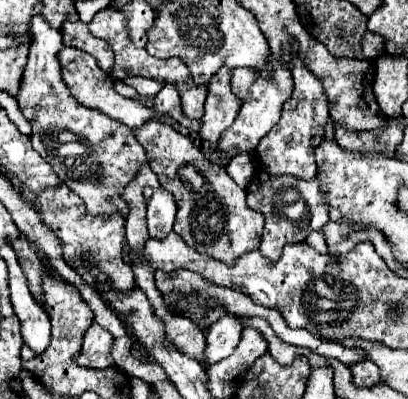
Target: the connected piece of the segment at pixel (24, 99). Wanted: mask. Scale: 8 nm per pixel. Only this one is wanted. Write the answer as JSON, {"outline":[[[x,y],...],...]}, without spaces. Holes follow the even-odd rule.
{"outline":[[[42,16],[32,18],[34,40],[28,54],[28,64],[22,76],[20,92],[16,94],[16,102],[24,118],[32,124],[30,142],[40,156],[54,166],[54,172],[74,194],[78,194],[90,214],[112,214],[120,210],[126,218],[128,206],[122,200],[122,190],[134,180],[142,162],[146,160],[146,152],[136,142],[132,130],[98,110],[88,110],[78,104],[60,76],[58,52],[64,48],[60,30],[54,30]],[[72,144],[80,144],[80,150],[74,150]],[[72,158],[74,164],[66,166],[66,160]]]}

